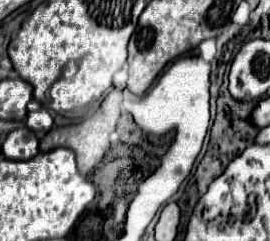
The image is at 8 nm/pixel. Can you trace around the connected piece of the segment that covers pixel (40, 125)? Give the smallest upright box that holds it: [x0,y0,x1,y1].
[26,109,52,135]

